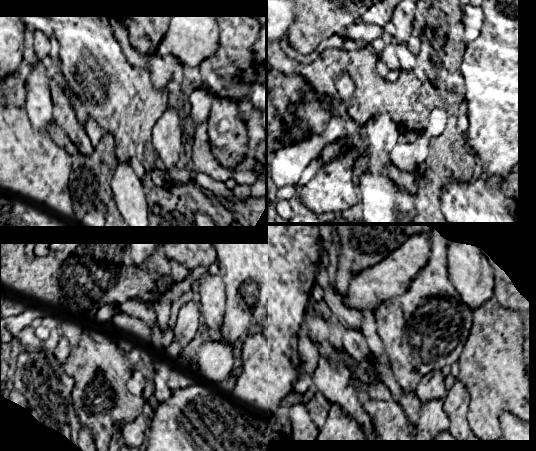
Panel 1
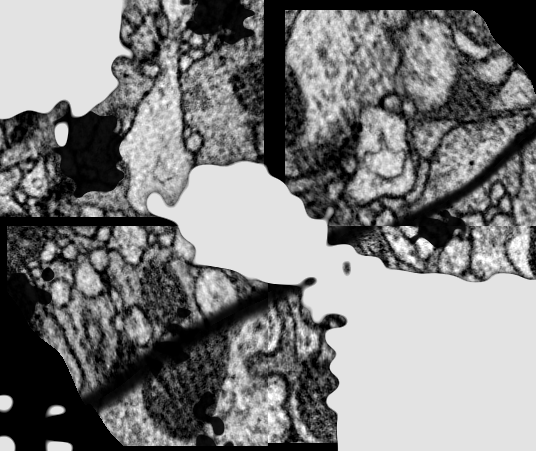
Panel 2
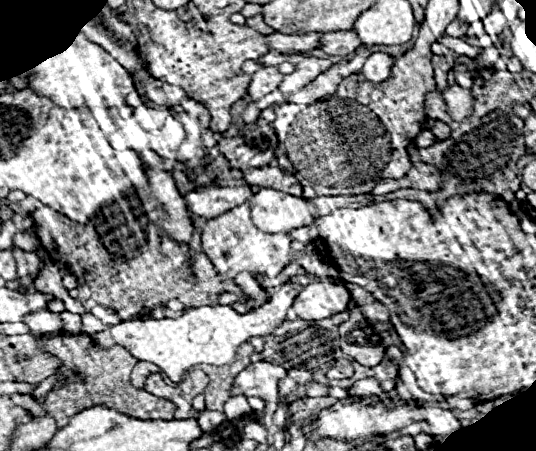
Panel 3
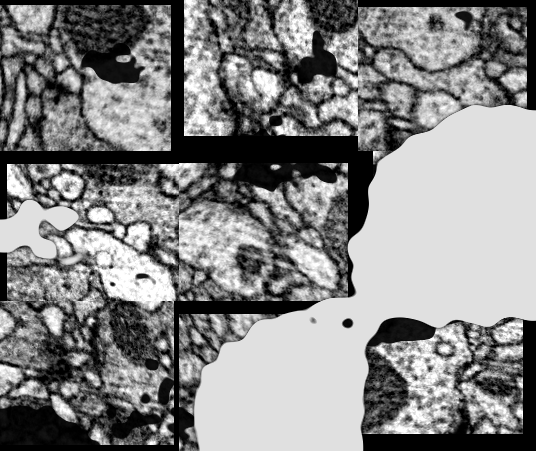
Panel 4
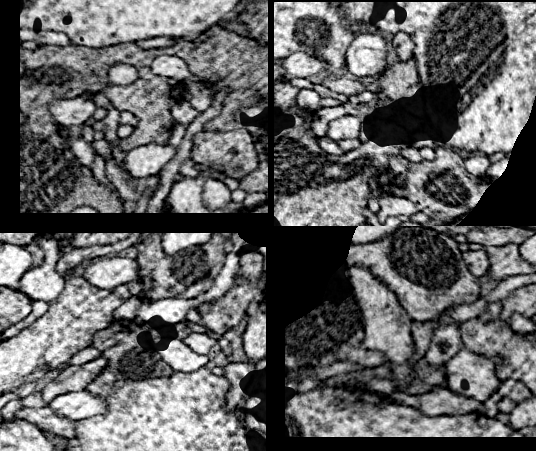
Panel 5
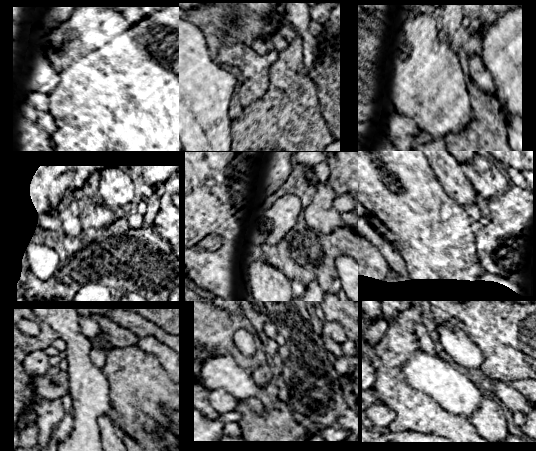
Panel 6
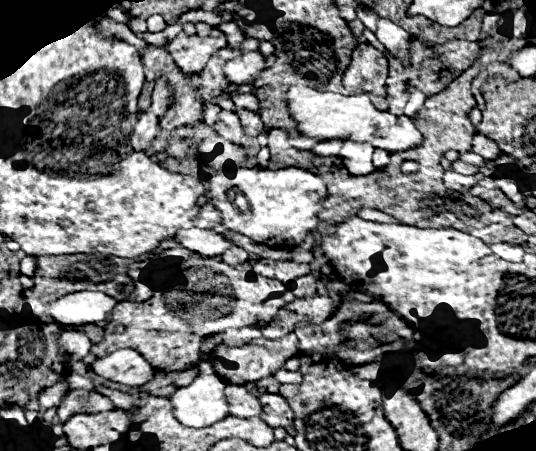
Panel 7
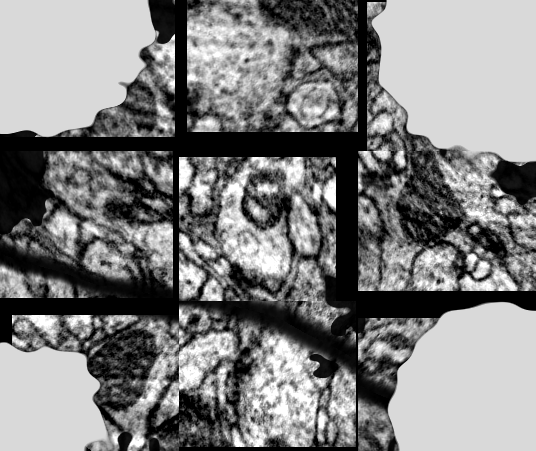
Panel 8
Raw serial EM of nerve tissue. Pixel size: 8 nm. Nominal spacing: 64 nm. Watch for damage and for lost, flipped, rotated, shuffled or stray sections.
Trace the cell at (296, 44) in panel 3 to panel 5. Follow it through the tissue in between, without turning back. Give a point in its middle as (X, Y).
(477, 260)

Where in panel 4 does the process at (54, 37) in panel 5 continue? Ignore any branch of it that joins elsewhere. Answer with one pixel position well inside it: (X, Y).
(73, 84)

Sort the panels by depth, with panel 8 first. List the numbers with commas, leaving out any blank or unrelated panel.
8, 5, 1, 7, 4, 6, 2, 3

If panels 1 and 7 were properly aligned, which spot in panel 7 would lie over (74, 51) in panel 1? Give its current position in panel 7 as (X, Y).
(226, 284)

